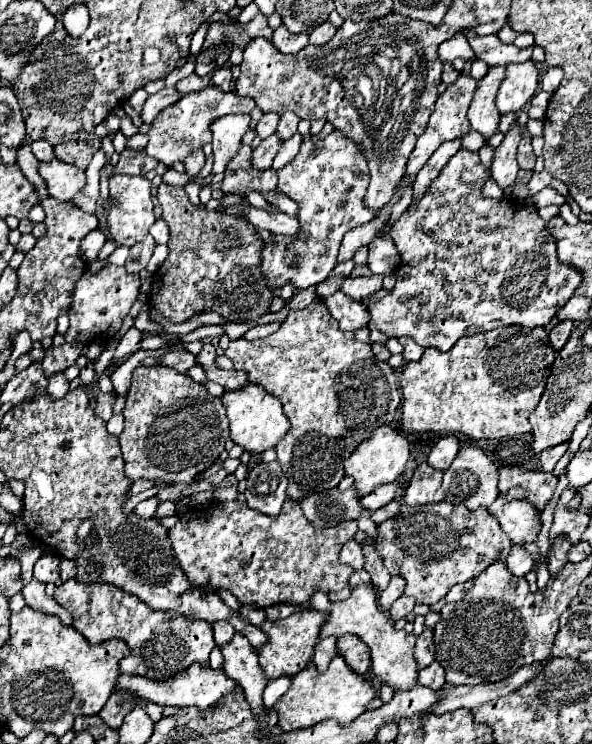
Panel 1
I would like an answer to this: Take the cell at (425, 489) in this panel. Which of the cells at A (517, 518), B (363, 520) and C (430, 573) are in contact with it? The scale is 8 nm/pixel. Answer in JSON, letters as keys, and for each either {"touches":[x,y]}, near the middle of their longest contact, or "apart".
{"A":"apart","B":"apart","C":{"touches":[423,504]}}

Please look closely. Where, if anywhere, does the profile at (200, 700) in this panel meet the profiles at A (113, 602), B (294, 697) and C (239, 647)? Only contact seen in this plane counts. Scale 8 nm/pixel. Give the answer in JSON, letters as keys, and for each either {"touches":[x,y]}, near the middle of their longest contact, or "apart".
{"A":{"touches":[169,678]},"B":"apart","C":{"touches":[229,677]}}

